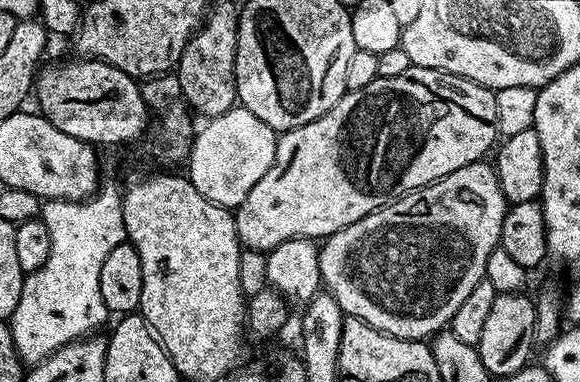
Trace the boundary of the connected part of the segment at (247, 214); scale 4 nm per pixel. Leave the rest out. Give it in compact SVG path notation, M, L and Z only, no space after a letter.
M411 66L404 74L399 74L398 77L386 78L385 76L380 76L374 82L370 82L370 86L366 86L362 90L345 92L343 98L331 110L326 114L322 114L322 118L318 118L314 122L306 122L306 126L298 126L292 129L291 132L283 133L277 139L276 157L270 166L270 170L266 170L266 174L262 174L262 178L258 178L258 183L255 184L254 190L250 190L250 194L246 194L244 201L234 210L236 237L244 248L253 248L267 254L272 251L274 246L278 246L290 238L298 238L299 236L327 238L333 236L338 230L342 230L362 218L366 218L366 214L376 212L379 208L384 207L385 204L390 204L393 200L400 199L407 192L417 192L419 188L425 188L427 184L433 184L442 178L446 178L446 174L454 174L454 170L462 170L462 166L470 166L483 161L487 157L484 155L488 151L488 155L493 151L497 140L496 94L493 89L483 88L472 80L455 76L449 72L439 72L433 68Z

